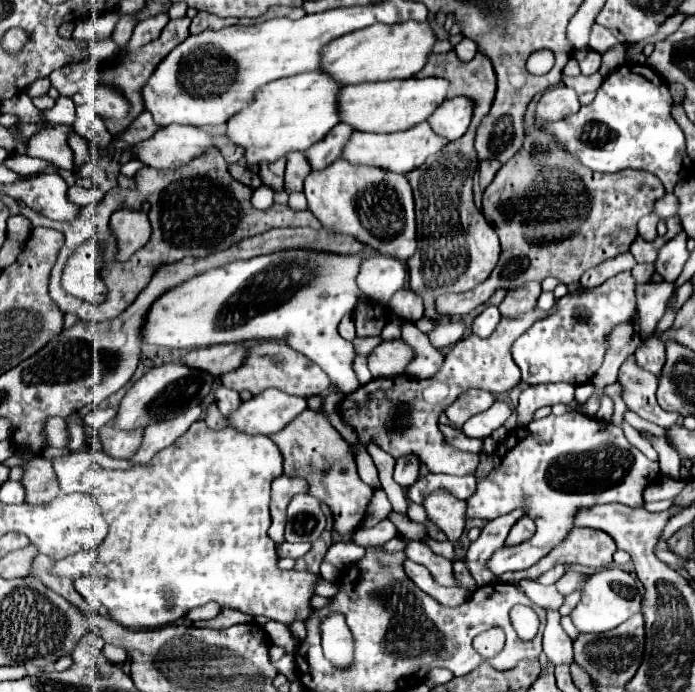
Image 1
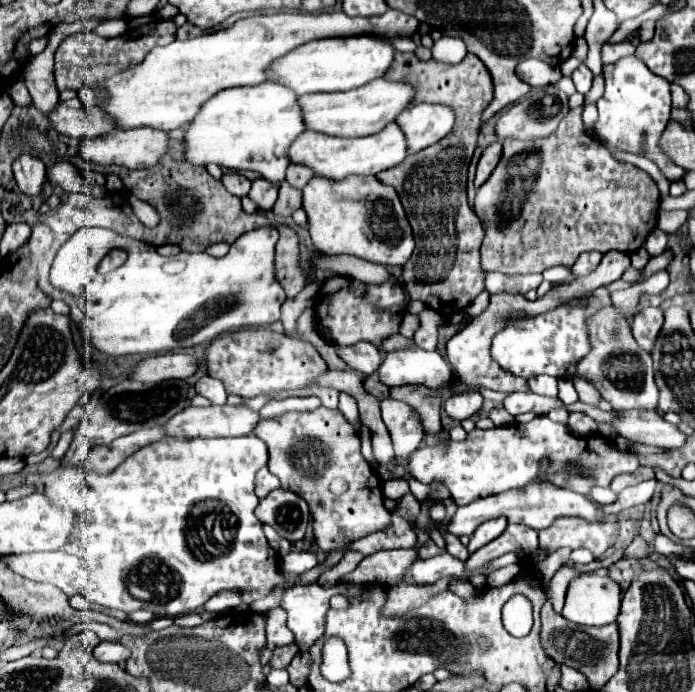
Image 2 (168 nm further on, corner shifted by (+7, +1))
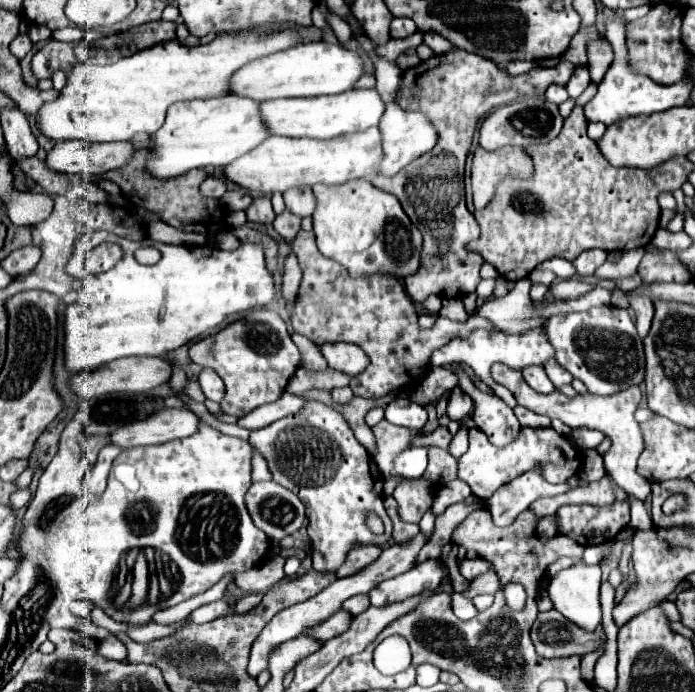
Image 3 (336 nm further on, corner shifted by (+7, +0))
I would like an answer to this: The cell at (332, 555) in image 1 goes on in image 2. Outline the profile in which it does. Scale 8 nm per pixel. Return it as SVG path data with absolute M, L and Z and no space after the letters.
M292 550L290 554L286 554L282 558L280 566L282 566L282 570L302 574L302 572L308 572L314 566L318 566L318 558L316 558L314 552L296 552L296 550Z

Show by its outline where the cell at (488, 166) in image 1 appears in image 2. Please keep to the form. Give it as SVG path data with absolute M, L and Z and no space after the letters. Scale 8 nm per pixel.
M494 142L484 150L484 154L478 162L478 170L476 170L476 188L480 188L488 180L488 176L492 174L492 170L496 168L496 164L500 160L500 154L502 154L502 144L500 142Z

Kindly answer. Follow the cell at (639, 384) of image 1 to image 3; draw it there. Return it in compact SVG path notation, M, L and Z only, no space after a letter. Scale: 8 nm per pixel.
M600 305L584 313L556 315L546 325L546 337L556 349L558 363L594 395L612 395L644 381L644 347L626 309Z

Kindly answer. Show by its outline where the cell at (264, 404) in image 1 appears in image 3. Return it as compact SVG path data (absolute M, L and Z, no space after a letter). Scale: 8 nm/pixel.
M160 409L142 421L122 425L108 435L108 441L128 449L138 445L158 445L196 433L198 415L190 409Z

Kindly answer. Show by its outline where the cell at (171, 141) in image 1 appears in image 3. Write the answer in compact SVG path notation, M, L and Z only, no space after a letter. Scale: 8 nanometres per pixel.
M58 141L46 155L44 163L56 173L102 175L110 169L124 167L134 153L132 143L88 143L88 141Z

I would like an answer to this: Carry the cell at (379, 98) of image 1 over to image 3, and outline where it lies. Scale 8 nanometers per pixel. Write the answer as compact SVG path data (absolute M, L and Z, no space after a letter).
M350 89L350 91L344 91L340 95L324 95L318 99L274 99L274 101L264 101L260 105L260 117L264 119L266 131L270 135L290 137L290 139L300 139L300 137L332 139L332 137L342 135L342 133L366 131L368 127L378 125L382 113L384 113L384 101L380 99L376 89Z

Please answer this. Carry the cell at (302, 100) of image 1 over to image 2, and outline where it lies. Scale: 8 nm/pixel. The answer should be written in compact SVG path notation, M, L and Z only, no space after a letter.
M278 82L228 88L210 98L198 118L186 128L186 160L218 164L230 170L254 170L280 184L288 168L288 148L306 132L298 94Z

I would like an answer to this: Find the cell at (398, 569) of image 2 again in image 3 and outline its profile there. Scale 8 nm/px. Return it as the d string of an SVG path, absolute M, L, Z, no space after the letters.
M360 545L348 551L348 557L344 561L344 565L336 571L338 577L348 577L354 575L356 571L364 569L368 563L374 563L374 559L378 559L382 553L382 548L377 545Z

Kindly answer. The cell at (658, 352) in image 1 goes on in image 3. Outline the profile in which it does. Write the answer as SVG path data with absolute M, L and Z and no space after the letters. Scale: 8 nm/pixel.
M632 295L630 307L632 307L634 315L636 315L638 335L640 337L648 335L650 323L652 323L652 317L654 317L654 305L652 305L652 301L648 297L644 297L644 295Z

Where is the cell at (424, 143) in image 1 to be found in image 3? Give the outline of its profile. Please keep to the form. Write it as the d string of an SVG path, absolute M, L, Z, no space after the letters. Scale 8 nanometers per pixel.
M370 127L362 133L346 133L346 135L338 135L334 139L322 139L322 141L314 141L314 139L288 139L288 137L266 137L264 143L260 143L256 149L248 151L248 155L242 155L240 159L228 163L226 167L222 167L222 177L232 181L234 185L238 185L240 189L248 191L248 193L256 193L256 195L272 195L274 191L284 193L288 189L294 187L314 187L316 183L322 185L340 185L352 179L362 179L372 175L372 167L380 161L382 155L382 139L380 139L380 131L378 127Z

